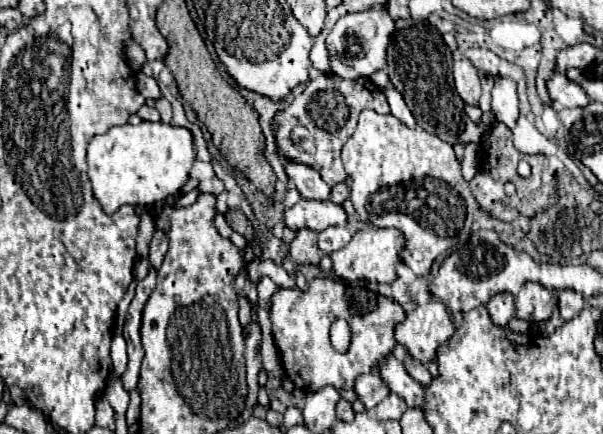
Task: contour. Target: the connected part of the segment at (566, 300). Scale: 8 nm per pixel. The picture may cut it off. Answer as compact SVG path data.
M559 292L559 312L563 320L579 316L583 308L585 308L585 298L579 296L579 292Z

